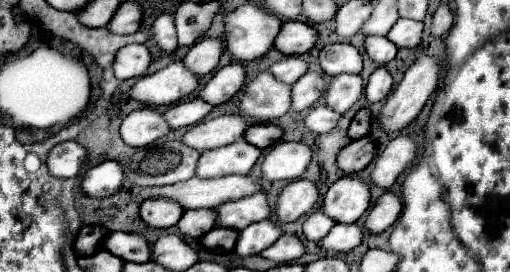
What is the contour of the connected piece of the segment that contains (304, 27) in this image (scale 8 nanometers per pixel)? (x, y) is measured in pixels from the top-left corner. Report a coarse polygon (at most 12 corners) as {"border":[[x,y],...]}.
{"border":[[285,22],[275,48],[305,54],[319,34],[311,24]]}

